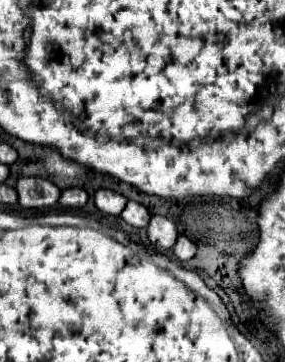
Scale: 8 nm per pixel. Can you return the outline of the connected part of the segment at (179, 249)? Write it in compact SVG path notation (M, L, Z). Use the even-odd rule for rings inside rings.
M179 235L177 243L173 245L173 253L175 253L175 257L177 257L179 261L189 261L189 259L195 255L195 251L197 251L195 243L193 243L191 239L187 239L185 235Z

